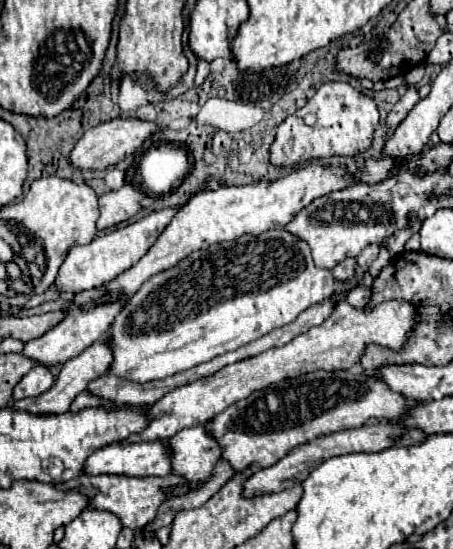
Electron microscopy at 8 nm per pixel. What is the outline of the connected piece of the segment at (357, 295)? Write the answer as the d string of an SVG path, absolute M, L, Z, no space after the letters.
M360 287L352 289L352 291L350 291L350 297L346 297L346 301L348 301L354 309L362 309L368 299L370 299L370 289L360 289Z

